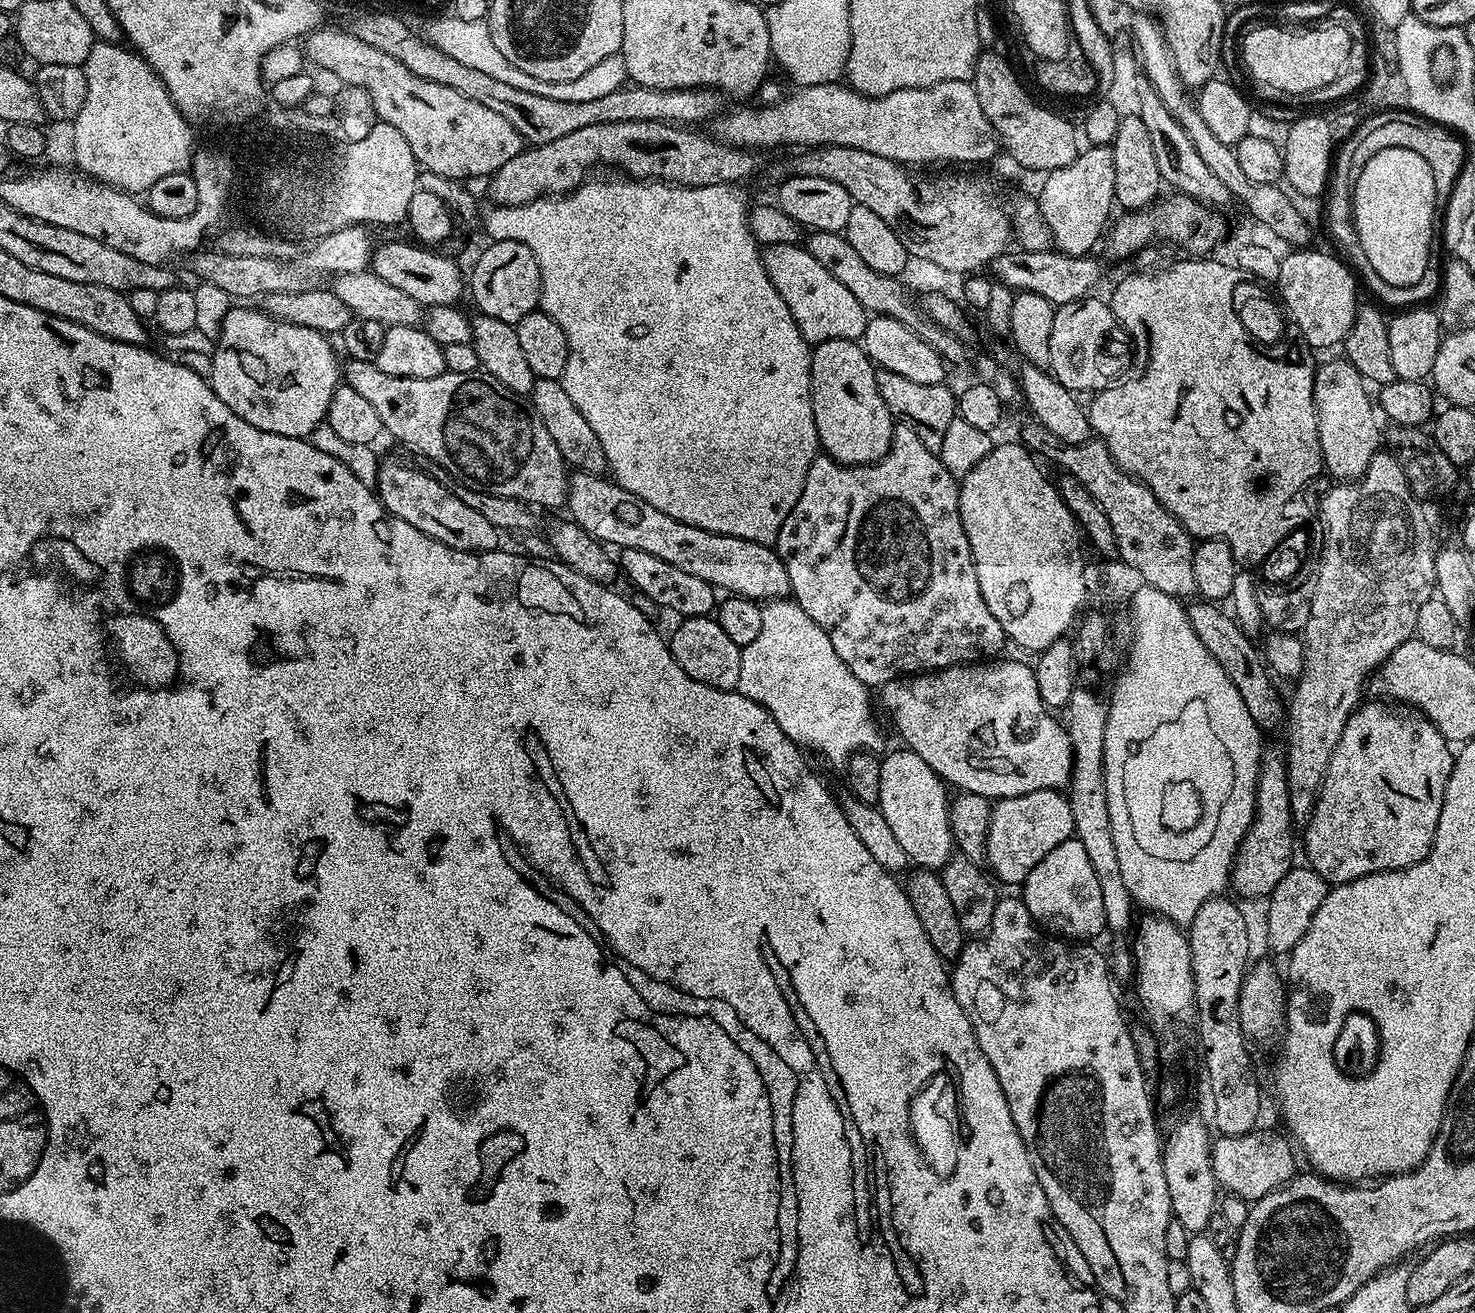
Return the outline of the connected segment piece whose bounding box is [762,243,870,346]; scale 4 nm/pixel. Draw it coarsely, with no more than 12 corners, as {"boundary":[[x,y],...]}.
{"boundary":[[797,244],[763,249],[809,345],[863,341],[870,316]]}

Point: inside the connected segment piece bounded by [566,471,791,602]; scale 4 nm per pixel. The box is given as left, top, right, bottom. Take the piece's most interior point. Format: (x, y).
(607, 511)

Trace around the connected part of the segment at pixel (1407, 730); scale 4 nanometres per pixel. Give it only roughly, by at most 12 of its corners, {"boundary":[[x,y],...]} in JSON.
{"boundary":[[1361,703],[1303,829],[1330,886],[1427,858],[1453,749]]}

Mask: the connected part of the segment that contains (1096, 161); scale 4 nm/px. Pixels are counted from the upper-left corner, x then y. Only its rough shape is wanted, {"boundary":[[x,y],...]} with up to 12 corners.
{"boundary":[[1088,146],[1038,195],[1055,251],[1091,253],[1116,204],[1111,147]]}

